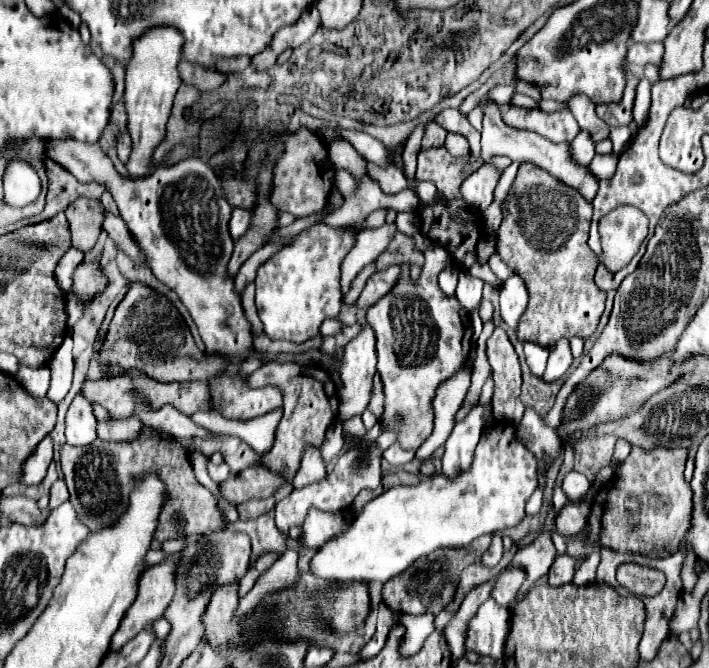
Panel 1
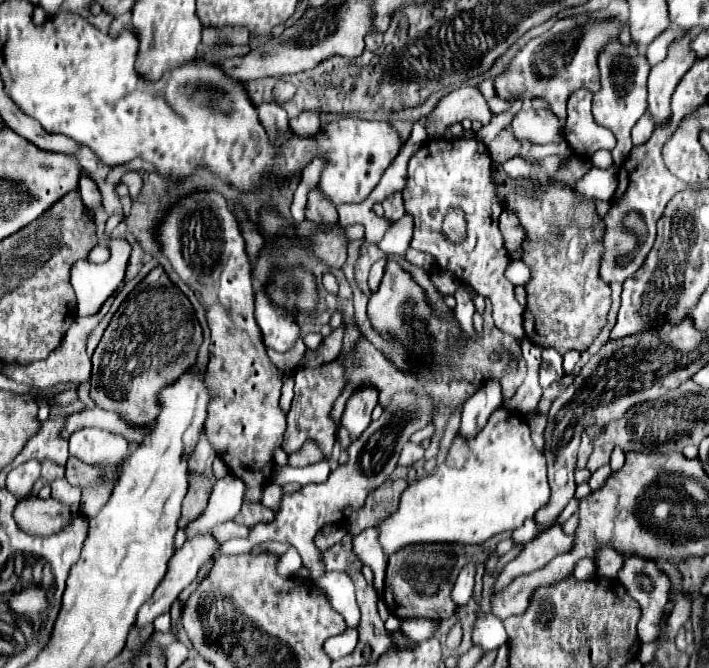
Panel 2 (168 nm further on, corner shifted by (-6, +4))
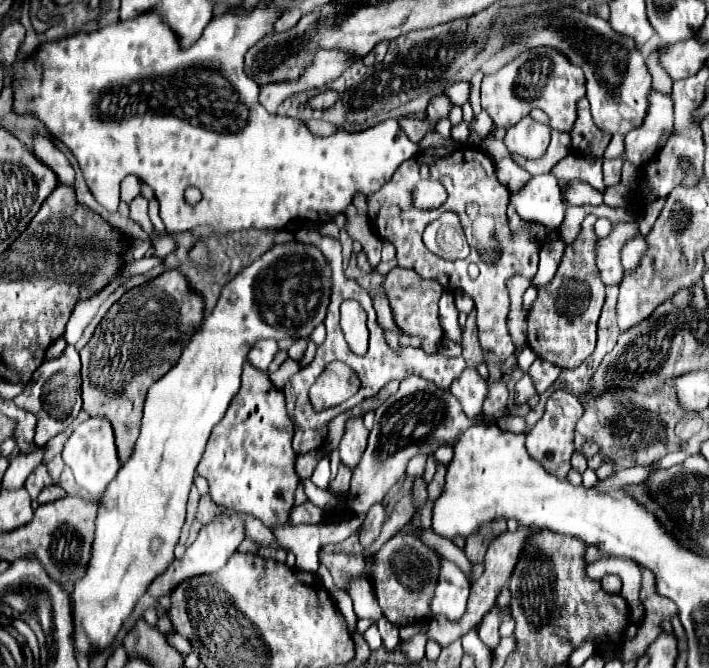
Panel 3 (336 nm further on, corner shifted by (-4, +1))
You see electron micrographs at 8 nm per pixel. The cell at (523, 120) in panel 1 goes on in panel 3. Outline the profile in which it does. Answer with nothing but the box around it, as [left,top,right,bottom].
[504,117,550,159]

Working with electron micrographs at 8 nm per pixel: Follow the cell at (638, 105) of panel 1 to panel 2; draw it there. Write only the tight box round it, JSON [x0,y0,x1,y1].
[632,114,654,146]

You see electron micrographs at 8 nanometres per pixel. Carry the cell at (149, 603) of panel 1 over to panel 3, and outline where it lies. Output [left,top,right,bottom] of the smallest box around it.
[148,515,244,601]

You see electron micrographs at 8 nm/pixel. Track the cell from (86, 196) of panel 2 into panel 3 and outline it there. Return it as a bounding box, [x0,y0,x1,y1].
[34,137,74,187]

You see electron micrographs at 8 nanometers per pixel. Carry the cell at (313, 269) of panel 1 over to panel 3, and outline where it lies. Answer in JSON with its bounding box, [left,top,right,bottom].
[248,339,278,371]

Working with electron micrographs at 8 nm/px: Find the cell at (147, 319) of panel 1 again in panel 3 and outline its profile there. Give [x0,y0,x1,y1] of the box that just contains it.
[80,269,202,463]

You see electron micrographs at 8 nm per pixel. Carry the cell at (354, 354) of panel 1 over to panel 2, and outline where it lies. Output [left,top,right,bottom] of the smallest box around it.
[342,386,378,440]

